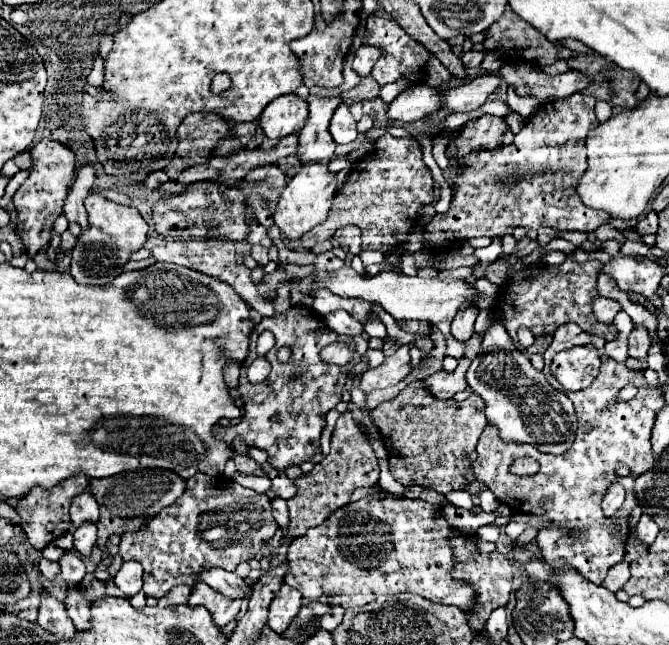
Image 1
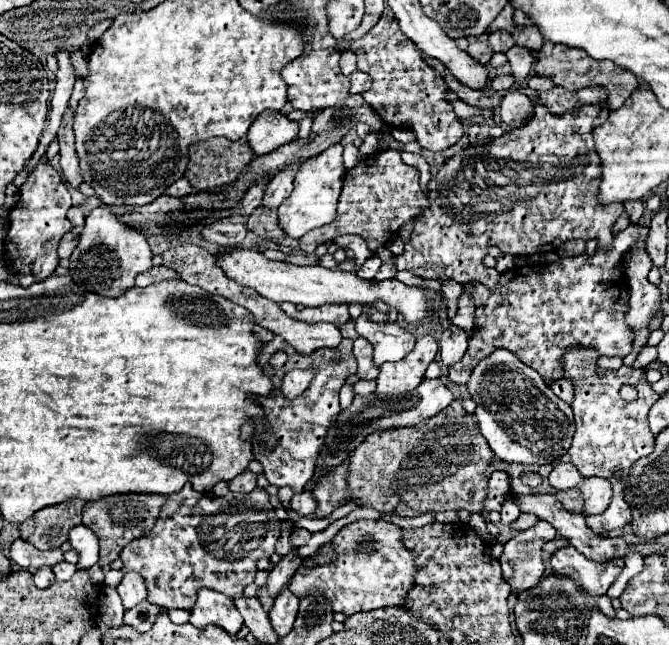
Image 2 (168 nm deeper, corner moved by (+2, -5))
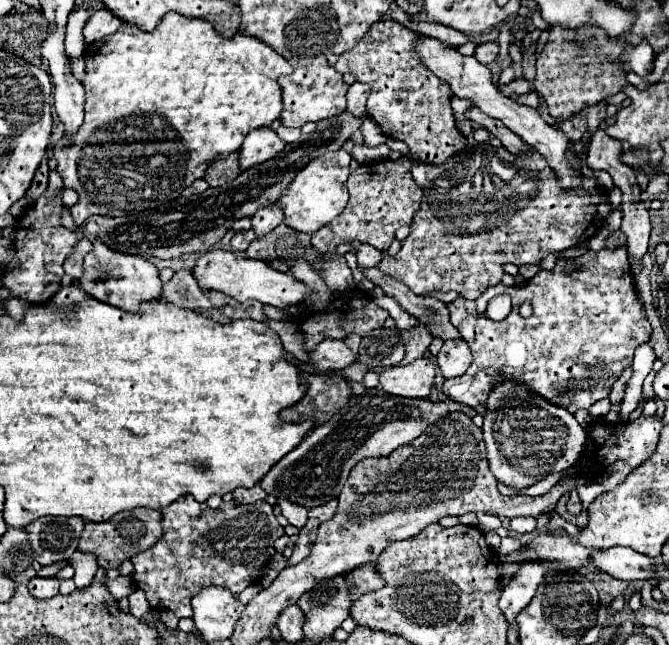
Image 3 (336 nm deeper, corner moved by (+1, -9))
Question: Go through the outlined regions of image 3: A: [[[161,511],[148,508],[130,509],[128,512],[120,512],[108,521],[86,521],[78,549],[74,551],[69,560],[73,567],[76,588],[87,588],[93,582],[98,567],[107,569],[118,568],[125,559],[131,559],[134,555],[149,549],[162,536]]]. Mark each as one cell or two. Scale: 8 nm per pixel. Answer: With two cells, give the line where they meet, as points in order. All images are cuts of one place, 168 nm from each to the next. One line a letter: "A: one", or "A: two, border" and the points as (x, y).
A: two, border (78, 547), (81, 551), (90, 552), (100, 566)

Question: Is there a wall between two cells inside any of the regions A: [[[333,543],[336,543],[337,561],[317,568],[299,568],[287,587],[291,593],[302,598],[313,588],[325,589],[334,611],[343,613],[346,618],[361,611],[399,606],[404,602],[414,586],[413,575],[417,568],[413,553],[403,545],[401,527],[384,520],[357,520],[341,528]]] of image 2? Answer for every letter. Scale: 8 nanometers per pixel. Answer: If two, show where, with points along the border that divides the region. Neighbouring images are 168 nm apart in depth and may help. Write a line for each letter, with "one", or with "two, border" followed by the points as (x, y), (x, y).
A: one

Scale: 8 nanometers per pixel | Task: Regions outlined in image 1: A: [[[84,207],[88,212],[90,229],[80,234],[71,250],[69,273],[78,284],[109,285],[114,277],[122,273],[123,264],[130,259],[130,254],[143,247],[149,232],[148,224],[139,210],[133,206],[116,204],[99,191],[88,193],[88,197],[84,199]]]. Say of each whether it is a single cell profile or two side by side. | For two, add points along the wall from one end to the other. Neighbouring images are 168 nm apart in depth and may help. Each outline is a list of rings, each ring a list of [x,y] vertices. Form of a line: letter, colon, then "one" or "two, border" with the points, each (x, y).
A: one

